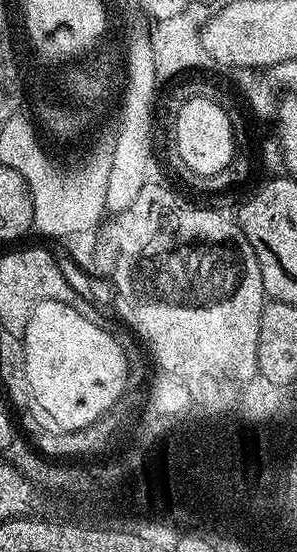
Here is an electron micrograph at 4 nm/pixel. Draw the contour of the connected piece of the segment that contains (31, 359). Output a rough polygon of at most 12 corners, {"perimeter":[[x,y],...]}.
{"perimeter":[[39,302],[27,382],[63,432],[92,429],[130,358],[109,328]]}

